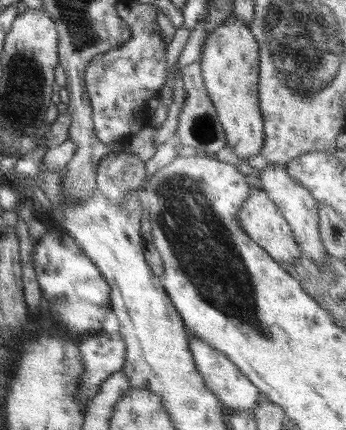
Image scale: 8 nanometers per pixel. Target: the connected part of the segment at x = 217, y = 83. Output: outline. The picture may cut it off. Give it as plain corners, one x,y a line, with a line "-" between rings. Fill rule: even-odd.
231,16
216,27
204,41
201,75
216,113
226,133
226,146
232,147
240,161
260,153
264,145
264,128
259,106
259,45
244,26

